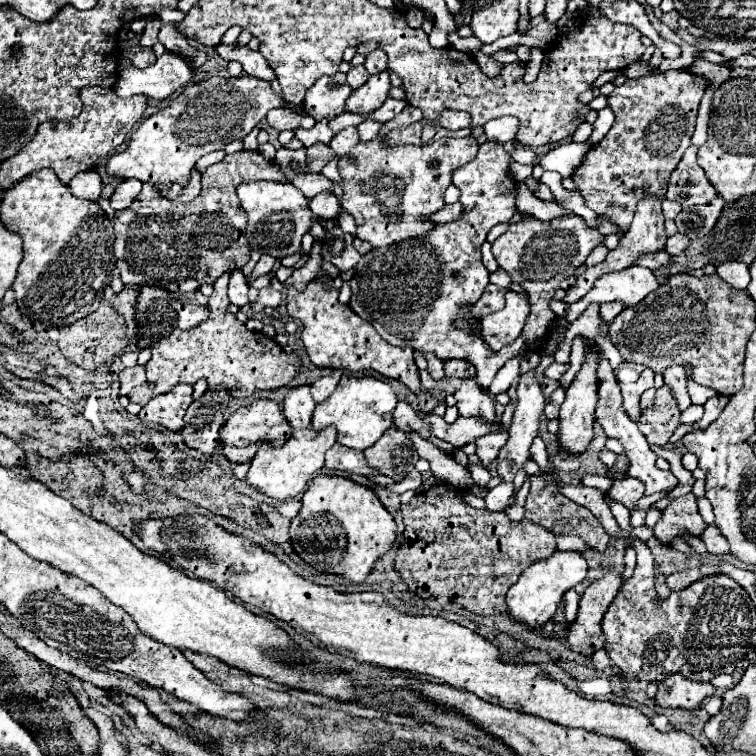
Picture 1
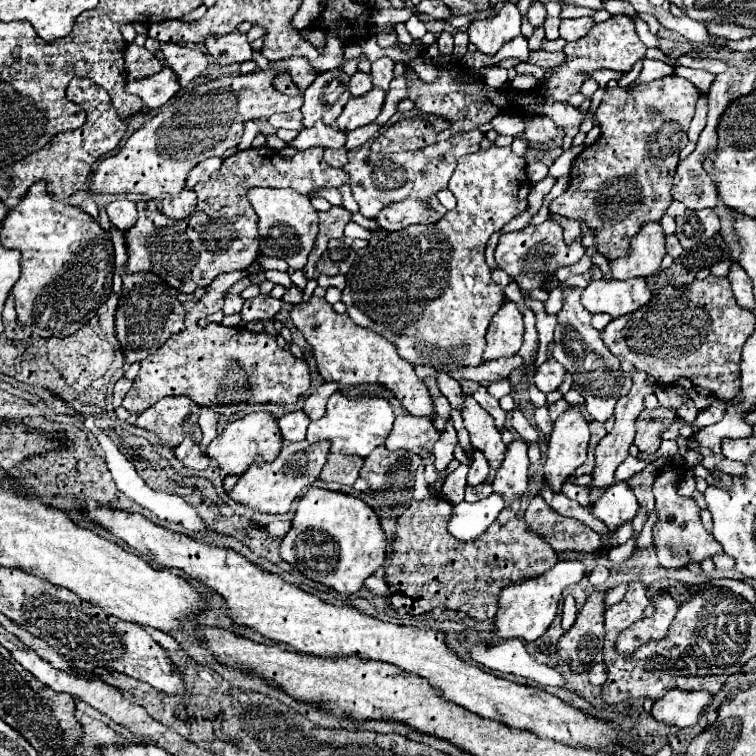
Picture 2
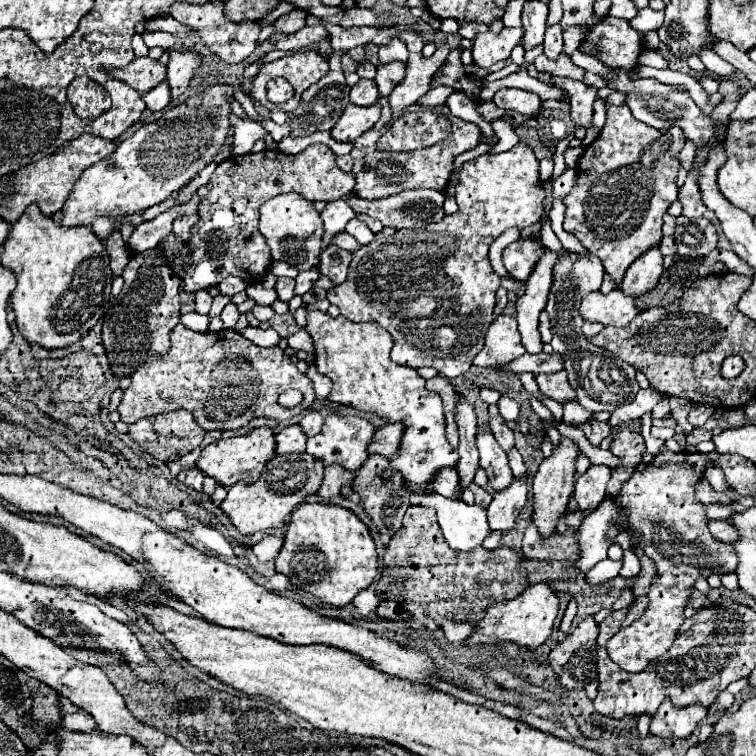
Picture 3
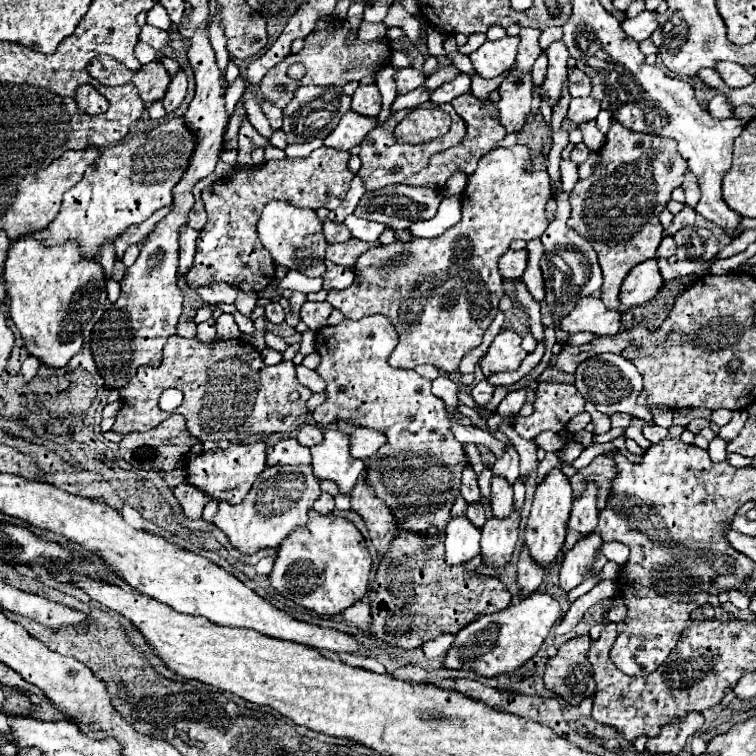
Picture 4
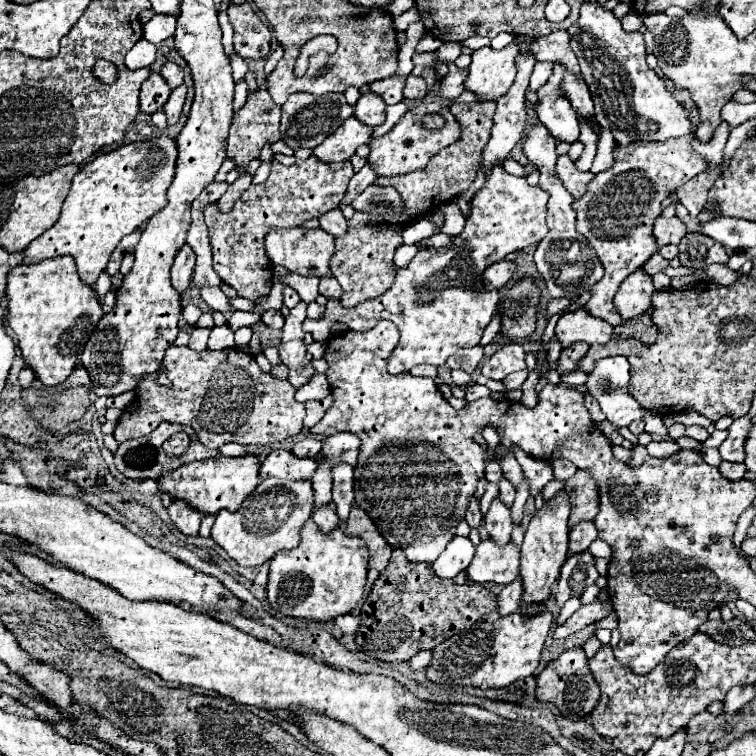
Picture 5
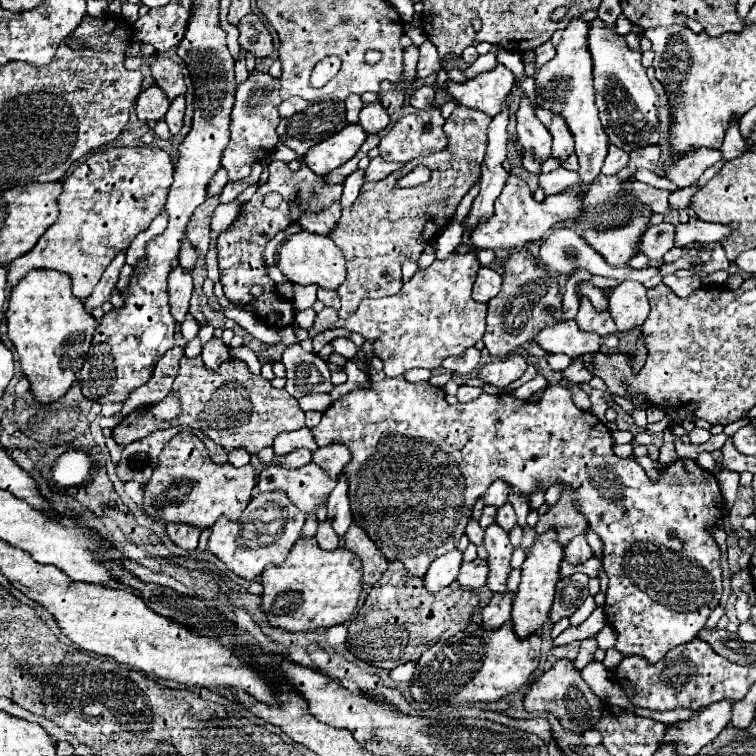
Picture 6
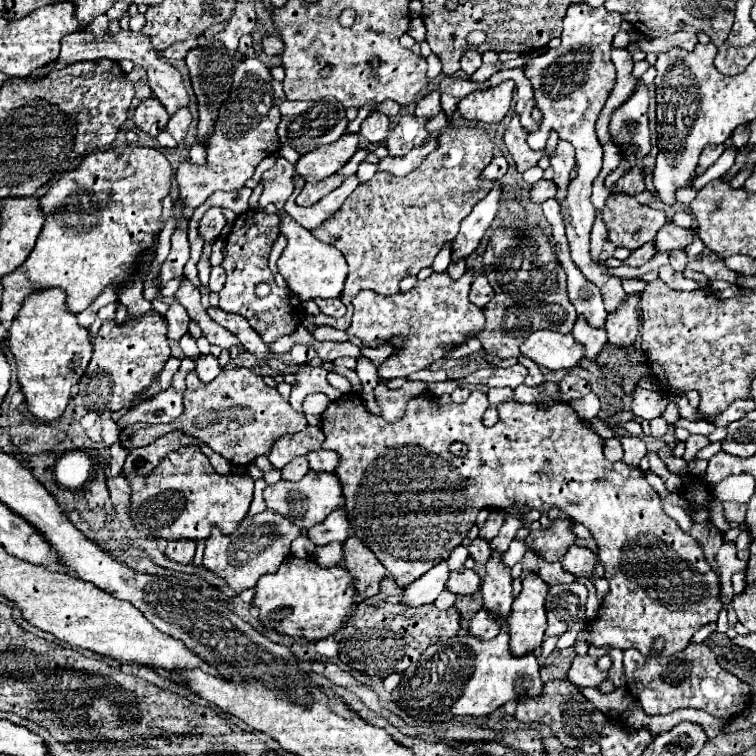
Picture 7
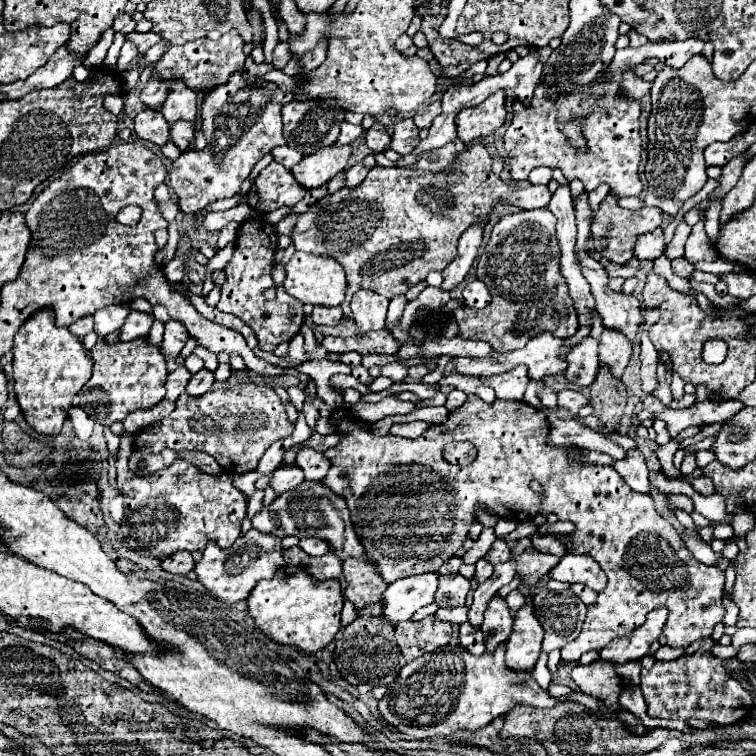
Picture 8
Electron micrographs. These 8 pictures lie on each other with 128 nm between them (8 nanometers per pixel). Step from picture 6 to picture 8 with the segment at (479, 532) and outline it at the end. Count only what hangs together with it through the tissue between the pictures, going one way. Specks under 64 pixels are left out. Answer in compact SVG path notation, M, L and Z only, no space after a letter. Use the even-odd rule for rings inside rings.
M482 556L476 562L476 574L474 574L474 578L478 582L484 582L488 576L492 576L492 564L490 564L490 560L486 560L486 556Z

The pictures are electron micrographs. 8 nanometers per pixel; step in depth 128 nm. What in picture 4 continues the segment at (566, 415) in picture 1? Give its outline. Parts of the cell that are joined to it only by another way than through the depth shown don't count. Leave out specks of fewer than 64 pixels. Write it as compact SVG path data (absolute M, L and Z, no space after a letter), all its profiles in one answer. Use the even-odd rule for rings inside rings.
M560 468L550 470L546 474L546 478L536 486L532 510L530 510L526 532L524 532L524 544L528 546L534 560L540 562L542 566L548 566L556 558L556 554L560 552L560 548L564 544L566 524L568 524L568 516L570 516L570 508L572 508L572 498L574 498L574 494L570 488L570 480L562 474Z

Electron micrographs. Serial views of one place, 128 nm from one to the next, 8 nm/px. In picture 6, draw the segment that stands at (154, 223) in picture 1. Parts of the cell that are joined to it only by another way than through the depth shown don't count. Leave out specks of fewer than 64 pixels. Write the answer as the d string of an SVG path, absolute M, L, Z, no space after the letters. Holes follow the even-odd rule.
M274 160L274 162L270 162L268 170L270 170L268 182L258 186L252 200L242 204L238 218L224 232L220 232L220 236L216 238L216 252L218 252L220 282L224 286L224 292L226 292L228 300L234 302L234 304L252 302L252 304L258 306L258 310L264 310L264 316L258 316L262 322L266 322L272 328L284 328L284 326L290 326L294 322L292 306L290 306L290 302L286 302L276 292L274 282L266 274L266 266L264 266L264 260L262 260L264 248L280 230L294 224L302 214L306 214L306 212L322 212L328 206L332 206L334 202L338 202L340 196L342 196L344 186L324 182L324 178L314 174L306 164L302 164L300 170L292 172L284 162ZM272 190L282 192L282 204L278 208L274 208L274 210L264 208L264 204L262 204L264 196L268 192L272 192ZM252 286L262 286L264 288L260 298L254 298L250 294Z

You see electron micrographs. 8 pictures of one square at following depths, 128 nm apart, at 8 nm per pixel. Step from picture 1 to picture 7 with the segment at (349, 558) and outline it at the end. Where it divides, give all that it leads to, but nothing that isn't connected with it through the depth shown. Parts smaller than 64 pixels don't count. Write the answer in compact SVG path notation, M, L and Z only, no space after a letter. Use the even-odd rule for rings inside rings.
M288 556L284 564L280 564L280 570L274 574L264 574L258 584L256 584L256 594L254 594L254 606L260 610L260 622L266 628L272 628L280 634L288 634L292 638L304 638L304 640L322 640L332 634L336 634L346 616L350 606L354 604L356 596L356 586L352 572L348 572L342 566L332 566L332 568L322 568L314 558L298 558L298 556Z

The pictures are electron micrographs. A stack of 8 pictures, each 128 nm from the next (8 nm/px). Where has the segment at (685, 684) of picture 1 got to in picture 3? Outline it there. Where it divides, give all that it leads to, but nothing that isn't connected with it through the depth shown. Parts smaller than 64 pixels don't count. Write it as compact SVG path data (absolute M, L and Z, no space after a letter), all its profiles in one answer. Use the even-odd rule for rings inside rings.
M666 698L660 704L658 712L652 716L650 732L662 738L686 738L706 718L706 712L708 708L702 704L690 704L678 708L672 704L670 698Z

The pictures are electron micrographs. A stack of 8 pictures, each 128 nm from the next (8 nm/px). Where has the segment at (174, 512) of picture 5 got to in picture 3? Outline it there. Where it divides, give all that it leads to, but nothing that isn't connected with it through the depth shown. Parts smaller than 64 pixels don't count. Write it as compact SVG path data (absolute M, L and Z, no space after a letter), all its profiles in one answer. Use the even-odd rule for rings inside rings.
M196 466L194 468L186 468L186 470L180 470L180 474L176 478L178 478L178 482L182 482L182 484L194 488L194 490L202 490L204 474L202 474L200 468L196 470Z

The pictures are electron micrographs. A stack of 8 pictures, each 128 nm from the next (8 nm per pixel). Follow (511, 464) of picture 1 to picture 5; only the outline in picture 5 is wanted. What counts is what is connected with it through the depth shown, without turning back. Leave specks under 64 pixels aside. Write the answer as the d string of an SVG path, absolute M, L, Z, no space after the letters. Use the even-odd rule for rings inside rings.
M486 538L476 546L476 554L472 564L466 568L468 578L472 582L496 582L496 584L510 584L518 576L520 552L514 542L504 546L496 544L496 540Z

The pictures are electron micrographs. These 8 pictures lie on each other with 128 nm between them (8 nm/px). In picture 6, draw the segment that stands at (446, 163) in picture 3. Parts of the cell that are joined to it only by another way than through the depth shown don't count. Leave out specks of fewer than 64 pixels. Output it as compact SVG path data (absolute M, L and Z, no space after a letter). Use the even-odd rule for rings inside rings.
M424 108L424 110L418 110L418 112L412 112L404 118L400 118L390 130L386 136L382 136L380 144L378 144L378 150L380 150L380 156L386 160L386 162L410 162L414 158L422 158L422 156L428 156L428 154L434 154L434 152L440 152L448 146L448 136L444 132L444 118L442 118L442 112L440 108Z

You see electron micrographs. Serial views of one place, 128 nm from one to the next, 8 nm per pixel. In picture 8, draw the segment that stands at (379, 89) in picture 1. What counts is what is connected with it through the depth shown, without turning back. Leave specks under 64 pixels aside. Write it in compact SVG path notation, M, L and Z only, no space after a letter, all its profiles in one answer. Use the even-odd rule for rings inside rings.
M334 146L332 148L320 148L320 152L314 152L310 156L304 156L294 168L292 174L304 188L318 188L332 180L338 172L342 172L352 156L352 146Z

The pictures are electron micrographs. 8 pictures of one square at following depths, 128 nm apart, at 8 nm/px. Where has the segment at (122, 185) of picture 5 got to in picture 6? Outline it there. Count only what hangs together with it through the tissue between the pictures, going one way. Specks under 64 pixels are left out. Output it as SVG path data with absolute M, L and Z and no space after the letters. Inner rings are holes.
M120 146L106 148L102 152L86 158L84 164L78 164L64 180L62 194L58 196L60 216L58 220L40 236L36 246L24 256L16 258L8 266L8 284L14 286L18 280L26 276L30 268L54 268L72 276L72 290L78 298L86 298L92 294L92 288L98 284L104 268L112 262L116 252L130 246L134 236L150 226L150 222L162 212L168 188L172 186L174 164L170 154L156 146Z

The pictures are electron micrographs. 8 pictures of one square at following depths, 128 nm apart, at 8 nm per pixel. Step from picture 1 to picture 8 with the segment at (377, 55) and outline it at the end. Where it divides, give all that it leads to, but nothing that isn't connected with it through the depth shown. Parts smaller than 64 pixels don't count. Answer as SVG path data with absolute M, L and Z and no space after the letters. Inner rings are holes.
M432 102L432 104L420 108L420 110L414 114L414 124L416 124L418 128L430 128L432 120L434 120L438 114L440 114L440 102Z

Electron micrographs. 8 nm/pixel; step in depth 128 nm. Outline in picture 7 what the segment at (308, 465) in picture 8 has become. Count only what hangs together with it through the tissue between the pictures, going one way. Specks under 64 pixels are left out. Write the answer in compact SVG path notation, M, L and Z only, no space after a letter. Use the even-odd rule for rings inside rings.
M314 450L314 452L308 452L306 456L310 462L310 468L318 472L334 472L336 466L340 464L340 456L334 450Z

